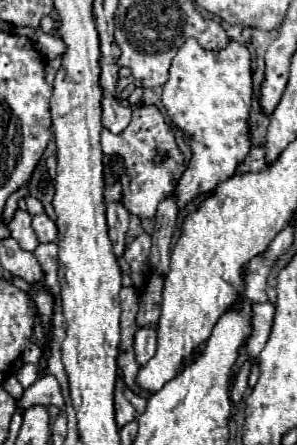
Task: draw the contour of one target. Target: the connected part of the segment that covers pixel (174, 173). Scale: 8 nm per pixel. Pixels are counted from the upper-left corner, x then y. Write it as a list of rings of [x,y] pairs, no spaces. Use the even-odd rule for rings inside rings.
[[[141,106],[133,110],[131,124],[125,128],[123,134],[113,136],[109,130],[101,130],[101,146],[105,154],[119,154],[125,162],[125,178],[121,180],[123,186],[123,204],[131,214],[139,218],[153,218],[157,204],[169,196],[177,180],[181,178],[185,164],[183,156],[175,144],[175,136],[171,126],[163,120],[157,106]]]

